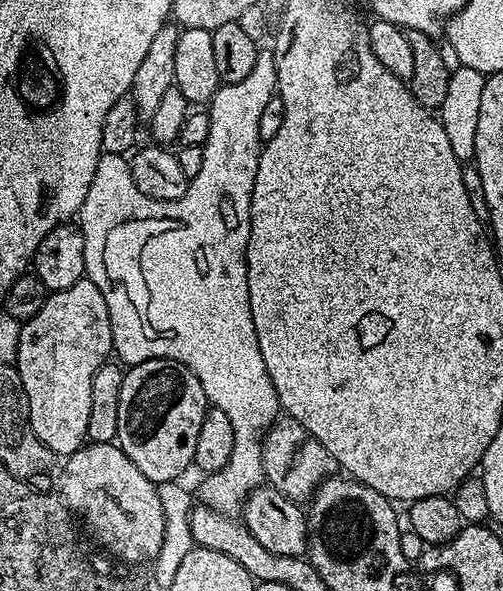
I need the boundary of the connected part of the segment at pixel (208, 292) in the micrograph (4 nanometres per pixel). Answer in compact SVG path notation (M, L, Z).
M263 48L260 49L257 60L253 64L249 76L245 76L245 80L220 85L219 91L211 97L209 136L202 145L201 172L197 172L197 176L188 181L185 196L181 196L177 200L153 200L149 196L145 196L145 192L141 192L141 188L137 188L137 184L133 184L131 163L124 155L100 153L97 160L97 172L93 172L93 184L89 184L89 192L85 195L85 200L77 215L77 225L85 240L85 268L87 269L85 277L93 284L97 284L97 288L101 288L101 296L105 296L105 304L109 308L109 320L111 321L111 344L114 357L127 368L154 358L164 358L173 360L177 364L185 364L185 368L189 368L189 372L193 372L193 376L197 376L197 380L201 380L201 388L205 388L208 403L221 408L221 412L225 412L225 416L229 416L229 421L233 424L233 454L229 456L229 464L225 464L225 468L221 468L221 472L213 472L202 479L203 483L199 486L199 494L197 490L197 498L200 503L230 516L242 507L243 499L251 491L264 485L263 436L281 414L277 388L273 388L273 380L269 380L265 359L261 356L261 348L257 344L253 312L249 308L249 284L247 283L247 241L251 231L251 197L253 196L253 184L257 176L257 164L261 149L259 121L265 104L269 104L269 100L276 97L276 94L275 56L270 49Z

